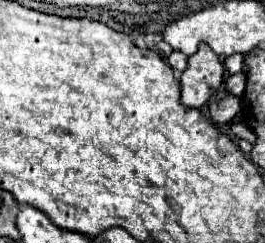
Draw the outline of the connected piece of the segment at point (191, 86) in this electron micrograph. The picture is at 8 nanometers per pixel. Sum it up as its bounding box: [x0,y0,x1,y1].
[182,43,224,109]

